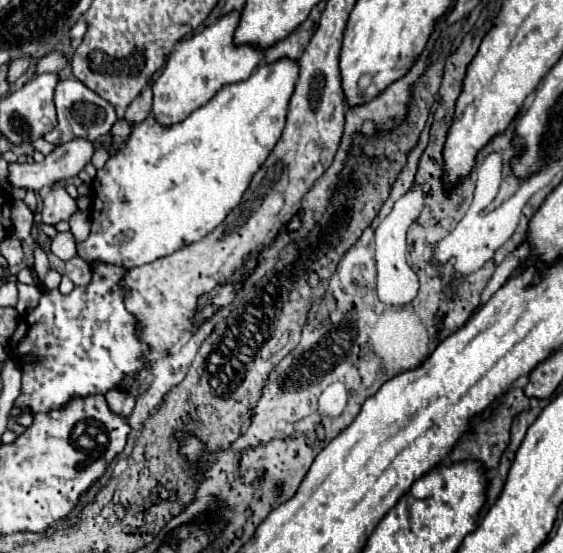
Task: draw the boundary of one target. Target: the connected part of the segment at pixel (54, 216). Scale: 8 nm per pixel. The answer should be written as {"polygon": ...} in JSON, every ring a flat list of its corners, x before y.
{"polygon":[[54,186,48,190,42,206,42,222,56,226,60,220,68,220,74,212,78,212,76,200,62,188]]}

